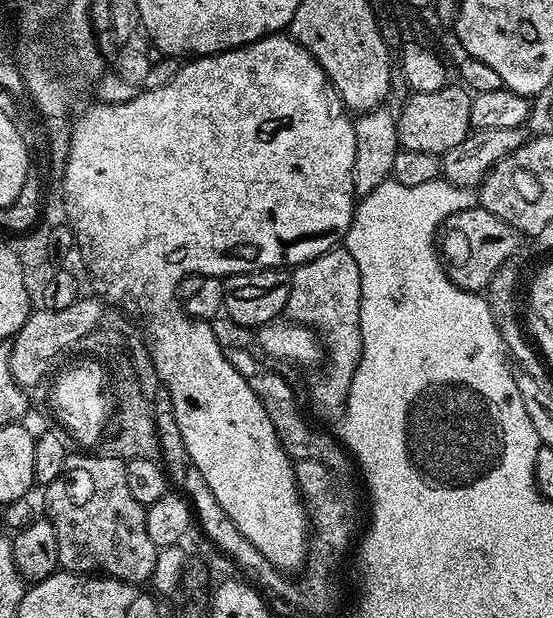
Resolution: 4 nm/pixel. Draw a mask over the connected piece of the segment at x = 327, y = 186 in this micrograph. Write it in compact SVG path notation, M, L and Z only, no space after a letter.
M276 33L274 35L267 35L263 39L258 39L252 43L246 43L243 47L234 47L232 51L223 51L219 55L205 55L202 57L192 58L187 62L184 62L179 69L179 75L173 77L171 83L165 84L161 88L153 88L151 90L140 90L139 95L133 97L132 100L121 103L104 103L102 101L95 101L88 111L83 111L79 116L70 124L69 130L71 132L71 140L69 141L69 153L67 154L67 162L62 168L61 174L63 174L63 184L61 184L61 190L63 193L63 200L65 201L65 213L67 214L66 226L71 227L71 231L75 234L75 243L79 246L79 255L83 258L83 263L87 266L89 274L95 278L95 287L100 291L98 294L102 296L108 304L112 303L115 307L120 307L123 311L128 311L131 315L136 315L137 318L143 322L143 327L148 331L148 335L145 335L145 342L148 351L151 353L151 360L153 365L157 369L161 383L167 387L168 393L171 395L171 401L173 403L173 413L177 417L177 425L174 430L179 434L179 439L183 442L183 447L187 450L187 455L191 458L189 461L190 466L201 471L201 477L205 477L206 484L209 485L209 494L216 498L221 507L228 514L236 525L237 529L244 534L245 538L253 543L257 549L268 559L268 561L278 568L280 572L288 573L287 571L298 572L300 568L304 566L307 561L308 555L308 542L309 542L309 522L308 515L305 508L303 508L303 499L299 496L299 486L295 480L295 468L293 466L293 460L290 455L287 454L285 448L281 445L279 440L279 432L277 430L276 420L271 418L271 414L267 412L267 404L260 401L257 397L257 393L253 393L251 384L241 373L237 373L237 369L227 360L227 353L224 344L219 344L219 339L215 336L214 326L211 325L196 325L191 316L186 314L184 308L181 306L180 300L177 298L177 285L181 281L181 277L185 277L189 274L201 274L206 277L226 277L229 275L240 275L246 271L264 271L266 267L273 267L276 269L294 269L301 263L308 263L310 259L315 259L318 255L324 255L326 251L330 251L333 247L340 246L341 240L346 236L347 230L351 228L351 217L355 210L355 204L357 202L357 196L355 193L355 186L353 185L353 157L355 156L355 125L352 116L349 114L347 107L343 104L343 99L335 91L334 85L327 79L327 75L324 73L321 65L314 59L310 53L303 48L294 39L288 37L283 33Z

